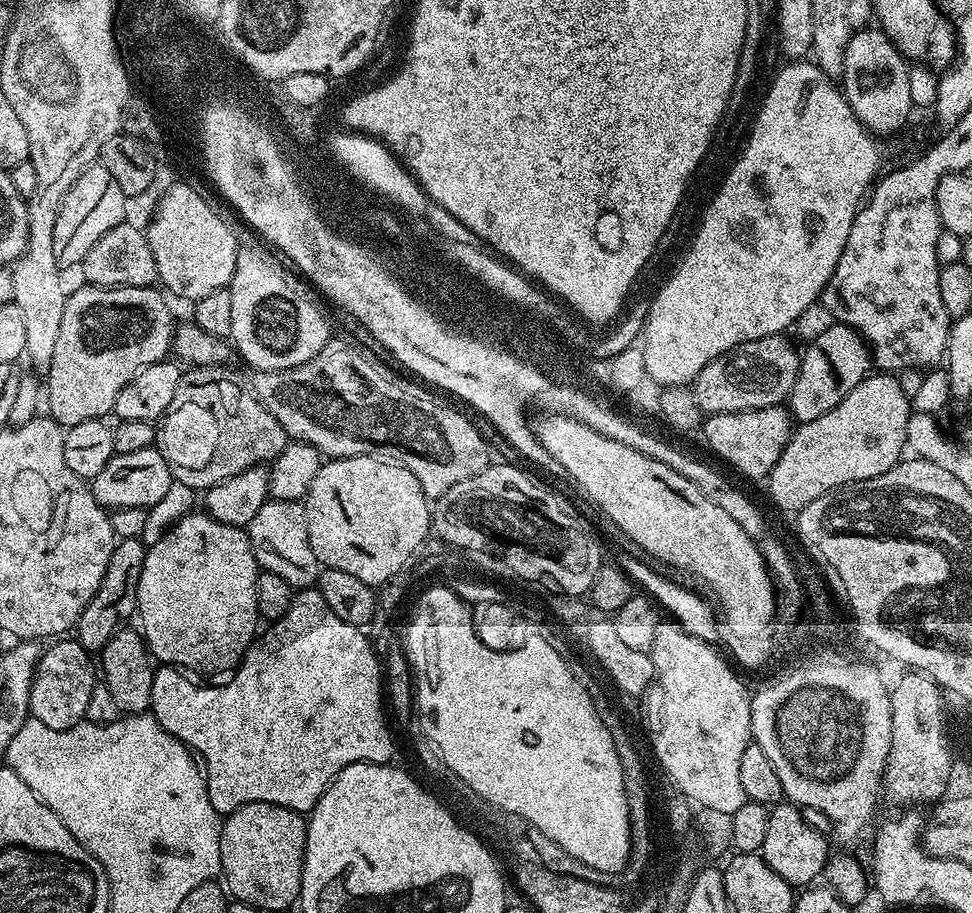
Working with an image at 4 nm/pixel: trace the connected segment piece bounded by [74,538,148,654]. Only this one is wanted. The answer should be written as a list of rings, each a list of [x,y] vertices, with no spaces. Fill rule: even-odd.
[[[140,538],[135,540],[120,540],[114,554],[110,554],[110,563],[106,565],[106,575],[102,577],[102,586],[98,586],[98,594],[90,598],[86,610],[78,618],[74,629],[75,639],[89,654],[96,654],[104,649],[106,642],[115,632],[133,619],[136,610],[136,591],[138,578],[142,578],[142,562],[146,562],[148,548]]]

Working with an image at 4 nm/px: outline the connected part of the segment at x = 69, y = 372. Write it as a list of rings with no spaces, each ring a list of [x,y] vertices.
[[[80,286],[77,292],[69,291],[64,301],[58,339],[54,342],[54,358],[50,358],[46,373],[47,415],[57,420],[65,430],[78,426],[78,422],[104,420],[112,412],[114,402],[118,398],[118,390],[122,390],[122,386],[126,386],[126,382],[130,382],[130,378],[134,378],[134,374],[138,374],[146,366],[165,359],[173,348],[174,319],[171,309],[163,301],[159,287]]]

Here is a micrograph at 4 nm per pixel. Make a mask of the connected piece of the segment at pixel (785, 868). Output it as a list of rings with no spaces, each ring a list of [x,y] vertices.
[[[781,802],[770,811],[770,826],[766,829],[766,842],[762,842],[759,855],[785,882],[793,886],[808,886],[821,879],[822,873],[827,869],[830,859],[828,852],[829,837],[811,828],[804,821],[805,813],[791,802]]]

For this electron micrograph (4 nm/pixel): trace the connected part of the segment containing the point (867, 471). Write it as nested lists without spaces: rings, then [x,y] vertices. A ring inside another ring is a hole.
[[[869,374],[865,380],[858,382],[834,410],[826,410],[822,418],[814,418],[814,422],[799,425],[788,439],[778,462],[768,471],[768,496],[784,512],[795,514],[802,511],[814,498],[822,498],[835,488],[841,488],[854,482],[862,482],[870,478],[878,478],[878,474],[886,474],[899,464],[903,443],[906,442],[906,426],[910,413],[910,396],[904,393],[897,377],[892,374]]]

